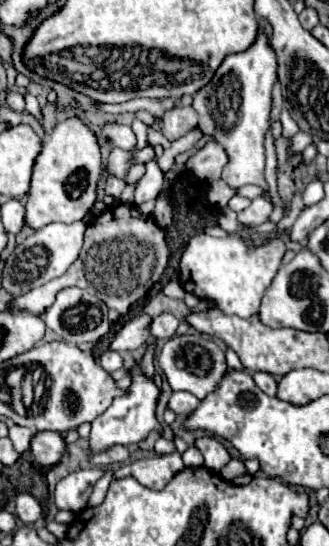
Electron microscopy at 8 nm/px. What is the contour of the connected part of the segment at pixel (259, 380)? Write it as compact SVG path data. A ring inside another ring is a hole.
M254 372L252 374L252 378L254 378L254 382L258 384L258 388L262 390L262 392L266 392L268 396L276 396L276 380L274 380L274 376L272 374L266 374L266 372Z

